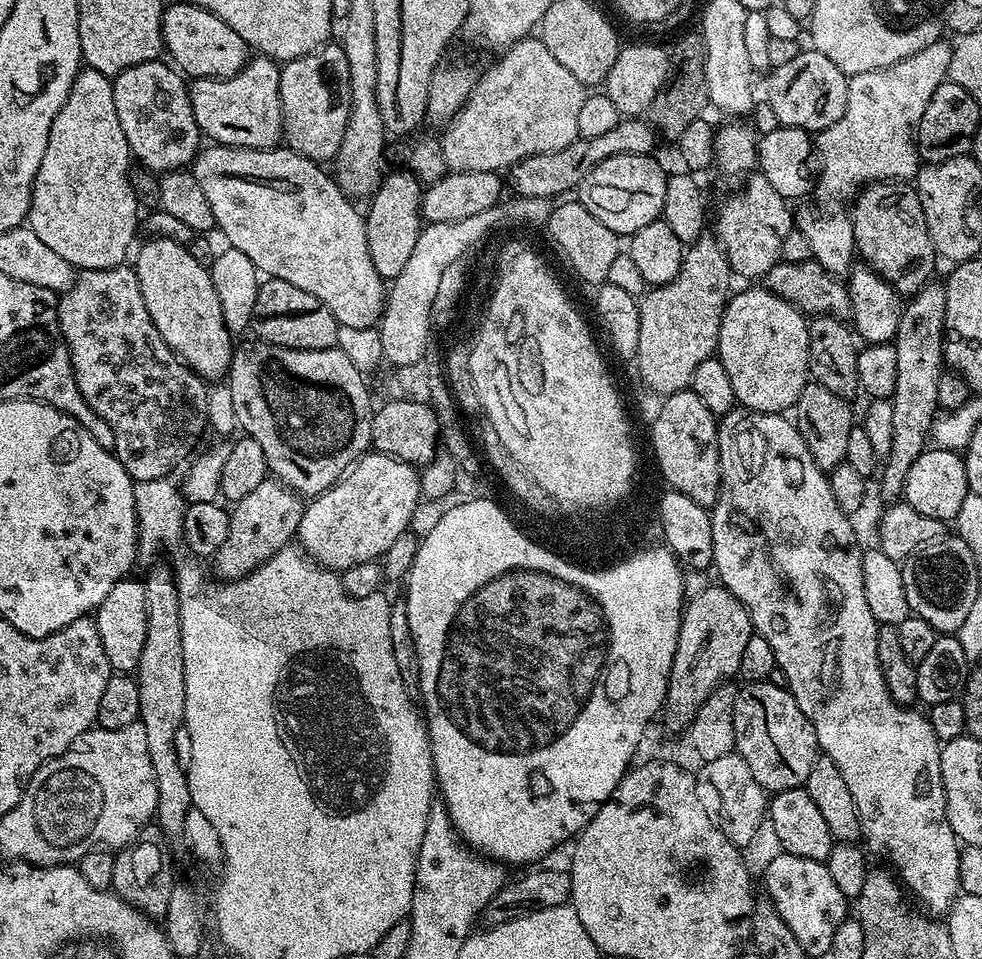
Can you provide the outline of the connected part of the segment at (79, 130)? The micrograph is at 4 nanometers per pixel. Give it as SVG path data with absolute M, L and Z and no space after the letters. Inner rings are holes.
M93 68L83 69L54 122L50 126L46 154L42 154L42 166L32 183L32 201L28 207L27 223L32 232L70 262L77 270L106 270L125 263L128 247L136 236L136 195L128 181L130 153L126 134L118 122L118 110L114 110L112 80Z

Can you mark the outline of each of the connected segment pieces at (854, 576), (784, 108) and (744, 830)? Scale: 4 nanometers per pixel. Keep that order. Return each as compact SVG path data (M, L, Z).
M743 406L737 407L735 410L727 412L719 421L718 446L720 447L720 493L710 509L710 515L712 537L714 538L712 568L720 575L719 583L732 592L734 598L738 598L744 603L744 608L752 620L755 635L766 638L766 642L770 642L770 646L774 646L776 667L781 668L786 674L788 691L798 702L802 714L806 714L806 718L814 726L819 751L832 759L834 766L838 766L847 788L850 789L850 794L854 798L854 806L858 810L860 834L867 851L873 857L876 855L881 856L884 860L889 860L893 864L891 867L901 885L913 897L916 895L921 900L919 903L929 913L947 913L948 908L960 892L958 858L961 845L956 839L954 830L950 830L950 822L946 818L946 798L940 769L942 743L935 736L929 717L923 711L922 713L915 712L917 710L915 707L894 702L894 698L890 698L890 690L886 690L886 678L882 674L882 666L878 662L880 625L876 623L874 614L870 614L870 606L866 603L866 590L862 582L862 548L856 545L856 532L852 529L851 522L848 521L851 520L849 513L843 512L838 506L838 502L834 502L834 494L830 490L828 476L814 462L802 434L787 415L775 412L751 412Z
M802 50L790 62L771 69L766 102L778 114L778 122L786 128L801 128L810 134L834 126L846 114L849 77L845 76L826 54Z
M735 754L705 760L699 765L700 772L695 773L698 802L702 802L702 810L710 818L710 822L737 848L747 849L748 843L761 831L760 823L766 820L766 793L758 782L754 782L754 774L750 774L750 766L741 756Z

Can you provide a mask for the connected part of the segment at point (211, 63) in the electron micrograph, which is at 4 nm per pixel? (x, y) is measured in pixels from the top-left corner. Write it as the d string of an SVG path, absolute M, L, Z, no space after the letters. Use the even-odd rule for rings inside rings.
M190 2L169 3L165 7L162 34L164 35L164 52L172 55L171 63L188 78L206 80L230 78L238 74L238 70L242 70L250 59L248 43L238 38L238 34L234 34L234 30L230 30L230 26L222 22L222 18Z

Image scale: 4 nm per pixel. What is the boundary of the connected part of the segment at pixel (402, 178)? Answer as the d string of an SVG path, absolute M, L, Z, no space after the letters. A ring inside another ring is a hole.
M392 172L388 177L383 177L384 185L377 190L376 197L373 198L368 212L366 208L364 216L366 246L370 246L370 262L374 262L374 270L378 270L385 282L392 282L405 269L422 229L422 184L415 175L404 172Z

